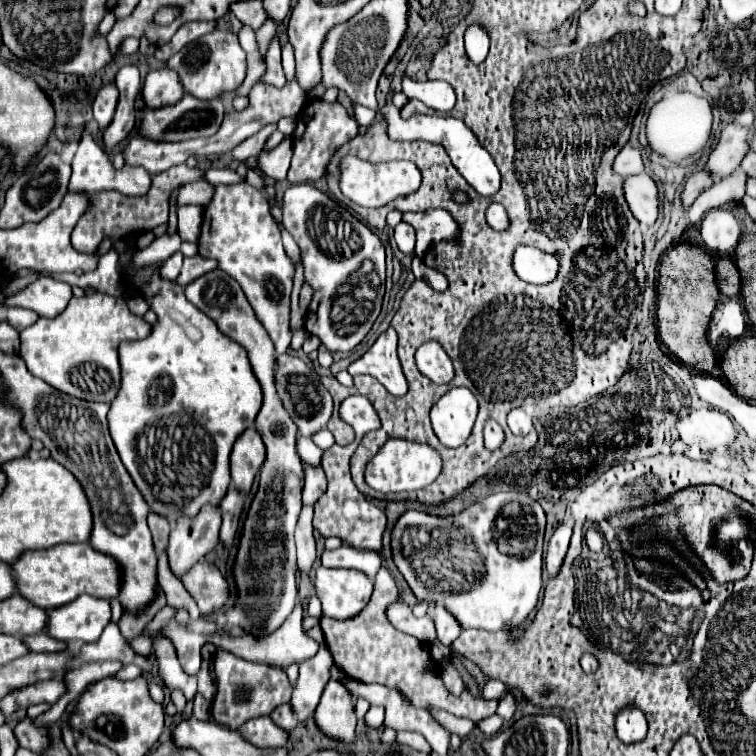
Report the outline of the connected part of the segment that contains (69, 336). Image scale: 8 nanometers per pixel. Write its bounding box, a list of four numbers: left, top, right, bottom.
[20,292,150,402]

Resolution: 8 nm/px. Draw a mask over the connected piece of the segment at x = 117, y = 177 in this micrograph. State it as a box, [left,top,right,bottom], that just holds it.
[70,126,150,196]

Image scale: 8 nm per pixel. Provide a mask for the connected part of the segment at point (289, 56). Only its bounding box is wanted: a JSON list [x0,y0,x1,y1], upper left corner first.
[282,44,296,80]

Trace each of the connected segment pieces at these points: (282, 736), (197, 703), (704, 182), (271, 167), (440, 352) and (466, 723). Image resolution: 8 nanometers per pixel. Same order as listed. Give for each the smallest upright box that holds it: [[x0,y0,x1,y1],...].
[[240,716,290,748],[194,694,210,720],[682,168,716,208],[260,136,292,182],[418,342,454,384],[430,708,474,738]]

